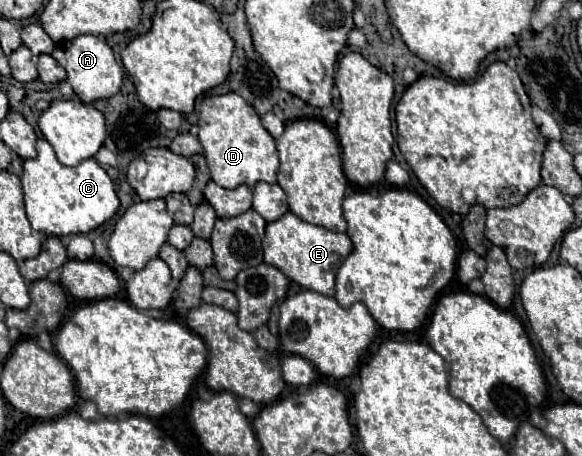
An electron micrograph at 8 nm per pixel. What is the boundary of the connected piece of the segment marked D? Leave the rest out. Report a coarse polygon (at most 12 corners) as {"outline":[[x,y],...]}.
{"outline":[[235,92],[207,96],[199,142],[223,188],[277,182],[275,140]]}

